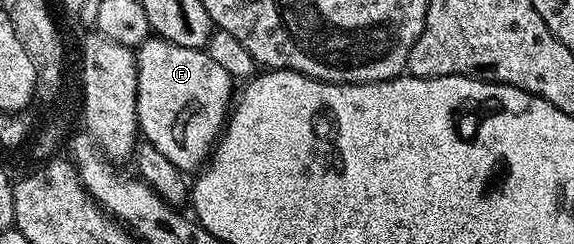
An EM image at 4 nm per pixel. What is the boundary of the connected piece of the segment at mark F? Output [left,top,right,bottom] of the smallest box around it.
[136,38,235,174]

